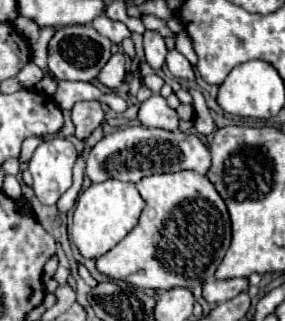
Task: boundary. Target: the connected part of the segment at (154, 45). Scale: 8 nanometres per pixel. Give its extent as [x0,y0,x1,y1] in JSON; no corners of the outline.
[143,31,167,69]

